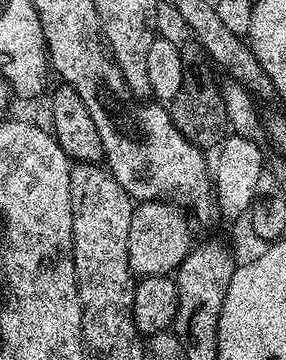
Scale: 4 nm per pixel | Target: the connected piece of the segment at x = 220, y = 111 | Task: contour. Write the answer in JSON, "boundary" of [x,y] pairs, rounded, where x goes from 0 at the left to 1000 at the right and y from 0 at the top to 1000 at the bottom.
{"boundary":[[[657,106],[629,122],[636,161],[636,242],[594,281],[601,347],[703,417],[752,414],[801,375],[804,347],[790,317],[790,283],[773,225],[755,225],[759,203],[734,175],[713,133],[682,106]]]}

